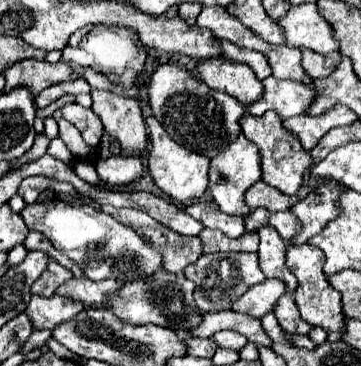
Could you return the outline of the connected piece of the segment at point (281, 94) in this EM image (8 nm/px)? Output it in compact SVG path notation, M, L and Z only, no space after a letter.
M268 77L262 81L262 85L264 97L248 107L250 115L264 115L266 111L276 111L282 119L306 115L316 95L314 87L292 79Z

